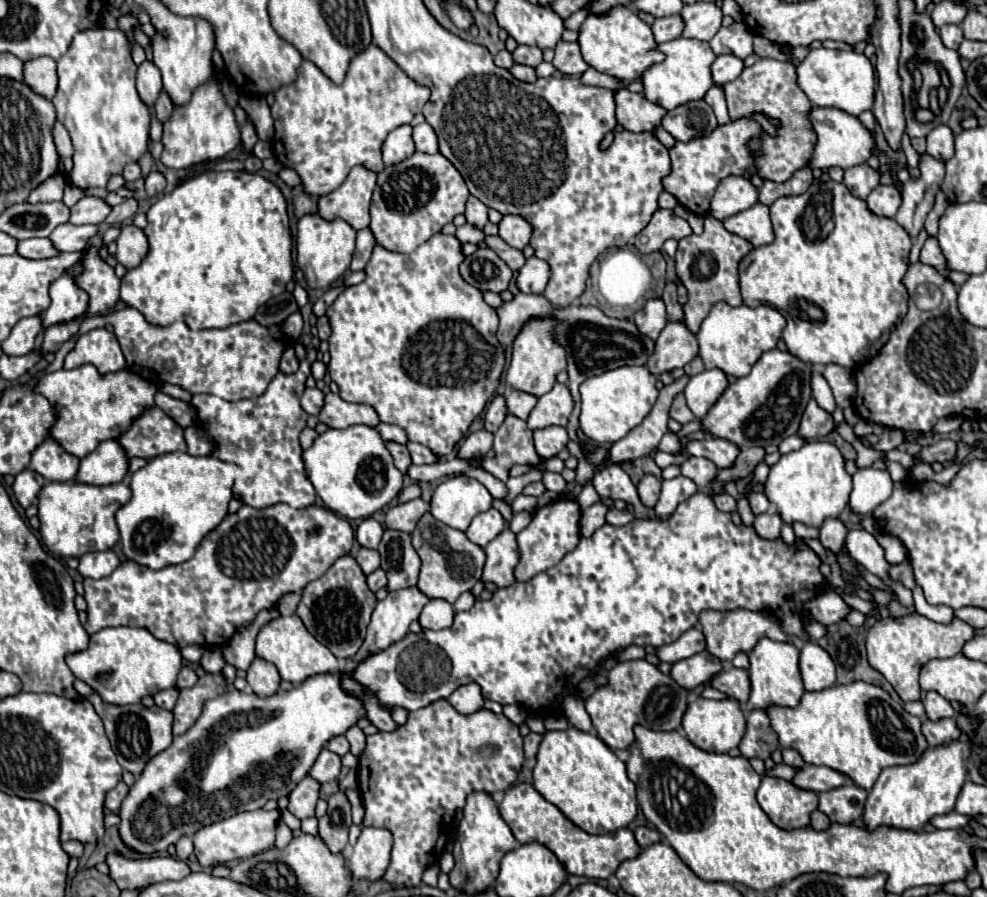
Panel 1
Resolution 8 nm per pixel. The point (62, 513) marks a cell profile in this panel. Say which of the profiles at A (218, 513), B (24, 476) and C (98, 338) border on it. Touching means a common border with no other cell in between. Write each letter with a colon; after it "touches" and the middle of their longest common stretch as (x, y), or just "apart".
A: touches (119, 508)
B: touches (39, 491)
C: apart

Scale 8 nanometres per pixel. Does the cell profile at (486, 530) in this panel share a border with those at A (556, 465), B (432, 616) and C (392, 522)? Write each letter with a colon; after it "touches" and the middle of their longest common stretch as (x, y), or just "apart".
A: apart
B: apart
C: apart

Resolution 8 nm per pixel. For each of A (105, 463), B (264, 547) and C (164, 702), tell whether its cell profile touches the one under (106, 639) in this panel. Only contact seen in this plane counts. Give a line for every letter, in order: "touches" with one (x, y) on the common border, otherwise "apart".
A: apart
B: touches (139, 627)
C: touches (163, 689)

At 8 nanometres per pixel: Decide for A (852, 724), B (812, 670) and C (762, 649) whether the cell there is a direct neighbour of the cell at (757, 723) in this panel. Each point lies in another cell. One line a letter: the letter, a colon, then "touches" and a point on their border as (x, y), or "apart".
A: touches (772, 728)
B: apart
C: touches (755, 709)

